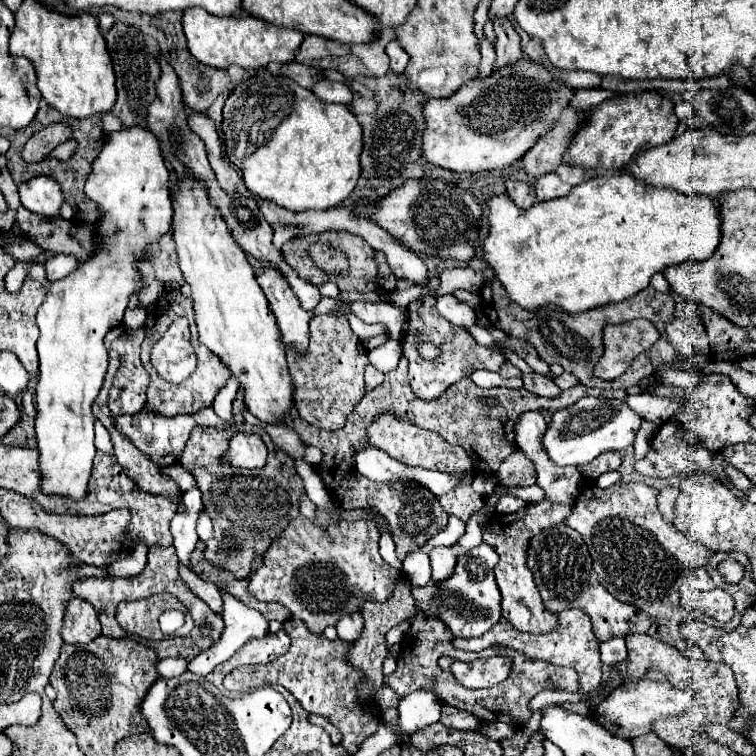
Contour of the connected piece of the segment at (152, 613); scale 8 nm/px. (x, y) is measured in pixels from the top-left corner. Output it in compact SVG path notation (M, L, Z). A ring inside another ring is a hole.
M160 593L156 597L132 601L132 603L120 603L116 611L116 621L126 633L138 635L144 641L160 641L160 639L168 639L168 635L164 635L158 627L158 617L166 609L178 609L186 615L186 623L174 635L188 635L188 631L192 631L194 627L192 617L188 615L184 603L180 603L170 593Z

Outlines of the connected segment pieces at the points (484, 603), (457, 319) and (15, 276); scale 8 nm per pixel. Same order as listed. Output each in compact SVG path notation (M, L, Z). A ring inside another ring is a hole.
M480 543L478 547L472 547L472 551L458 557L454 573L438 585L438 589L442 593L436 593L434 581L430 581L424 587L412 585L412 597L414 597L418 611L422 611L422 615L432 615L432 619L442 619L442 623L452 631L454 637L470 639L470 637L480 637L480 635L488 633L500 621L500 615L502 615L502 607L500 607L502 597L500 597L498 585L494 581L494 565L496 563L498 563L498 555L490 545ZM444 593L458 595L460 597L458 603L454 603L452 607L446 607ZM480 609L488 615L478 615Z
M434 295L434 299L436 299L436 309L450 323L454 323L458 327L470 327L476 323L474 309L462 301L458 301L454 295Z
M18 261L16 267L14 267L12 271L8 271L8 275L6 275L6 287L8 287L8 291L20 289L20 285L22 285L22 281L24 281L24 277L26 277L28 267L30 267L30 263Z

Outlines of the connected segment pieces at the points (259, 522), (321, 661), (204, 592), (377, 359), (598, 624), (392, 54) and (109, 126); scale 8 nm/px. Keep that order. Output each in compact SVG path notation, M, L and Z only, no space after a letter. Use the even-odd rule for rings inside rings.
M230 425L230 427L194 427L192 435L186 443L186 451L180 457L180 463L186 471L190 471L196 477L198 489L202 491L202 501L204 501L204 511L210 515L212 525L214 525L214 537L206 543L206 559L213 565L218 565L228 571L232 571L238 579L246 579L250 569L252 569L252 561L256 557L264 557L268 547L272 545L274 539L278 539L284 531L284 527L288 527L290 521L294 521L300 515L300 497L306 495L304 489L304 481L298 475L294 461L284 455L282 451L278 451L278 447L272 443L270 435L262 429L262 441L268 447L268 461L262 469L242 469L242 467L234 467L230 463L224 463L222 457L228 453L228 441L230 437L236 433L236 427L254 427L254 425ZM224 531L232 531L230 534L236 542L238 552L226 555L220 555L220 542L223 538Z
M294 617L284 621L284 631L292 641L286 655L266 665L234 669L224 677L224 687L236 693L258 689L264 685L286 687L298 699L304 711L322 715L334 727L338 727L342 733L342 745L350 755L354 755L358 751L358 745L364 741L364 737L372 735L378 729L380 719L376 719L366 707L356 707L356 687L360 683L360 673L346 663L346 653L350 651L352 645L342 643L340 639L330 641L326 639L326 635L310 633L308 627Z
M180 565L180 575L182 575L182 579L188 583L188 587L190 587L200 599L206 601L206 605L208 605L212 611L216 611L216 613L222 611L222 595L220 595L220 591L216 589L214 583L200 579L196 573L192 573L188 567L182 567L182 565Z
M388 339L384 345L376 347L376 349L370 349L368 351L370 355L370 363L382 371L382 373L390 373L398 367L398 359L402 357L402 347L398 341L392 341Z
M560 523L558 527L552 527L550 531L530 541L528 567L534 575L544 607L552 613L560 613L568 607L582 609L592 619L594 635L598 641L608 641L612 637L626 637L630 633L648 631L650 619L644 611L636 609L634 605L620 603L598 583L596 571L592 569L592 557L588 553L584 539L580 537L578 531L566 527L564 523Z
M396 39L386 45L386 53L388 53L388 57L390 57L390 67L392 67L392 71L394 71L394 73L404 73L410 57L408 57L408 53L400 47L400 43L396 43Z
M110 111L102 115L102 121L104 121L104 131L106 131L106 133L114 133L114 131L122 129L120 119L118 119L114 113L110 113Z

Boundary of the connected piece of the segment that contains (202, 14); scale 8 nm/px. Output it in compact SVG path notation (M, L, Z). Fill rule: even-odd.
M188 9L184 11L182 25L190 53L200 63L214 69L228 69L230 65L240 65L244 69L260 69L268 63L290 63L294 61L296 51L304 41L304 35L300 31L278 27L252 15L216 17L204 9Z

